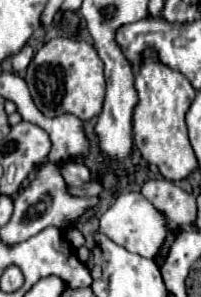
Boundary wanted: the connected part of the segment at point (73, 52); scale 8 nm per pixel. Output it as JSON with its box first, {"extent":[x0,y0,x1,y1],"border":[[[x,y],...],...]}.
{"extent":[25,36,105,120],"border":[[[59,36],[49,40],[31,60],[25,80],[37,108],[47,116],[61,116],[71,112],[81,120],[91,120],[101,114],[105,98],[103,64],[91,42],[79,38]]]}

